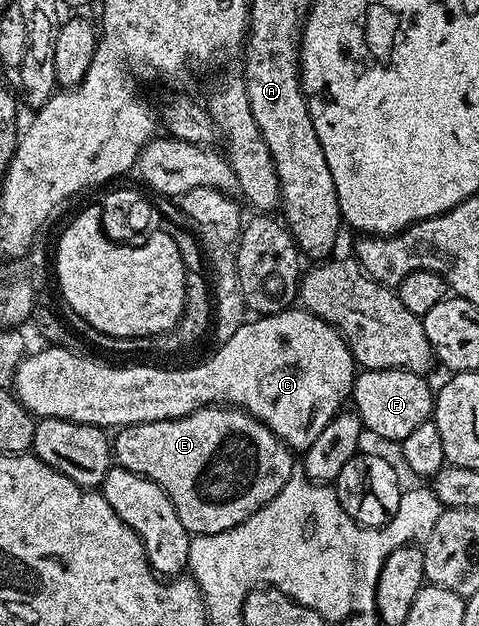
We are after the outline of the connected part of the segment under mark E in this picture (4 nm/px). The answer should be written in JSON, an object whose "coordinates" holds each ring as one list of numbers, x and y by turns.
{"coordinates":[[230,405,200,407,199,410,189,413,180,419,166,419,165,421,153,421,152,423,136,423,134,427,122,428,116,435,119,436,114,436,113,439,114,462,118,466,135,471,141,477,145,477,149,481,161,485,161,489,169,497,169,501,173,501,173,509,177,509,177,517,181,517,181,525,185,525,187,534,190,536,225,533,237,525,241,525,241,521,245,521,250,515,257,513,257,509,261,509,269,501,273,501,273,497,277,497,277,493,291,480,293,474,293,468,291,468,293,452,291,448,286,447,264,423,257,421,250,413,240,411,239,408]]}

